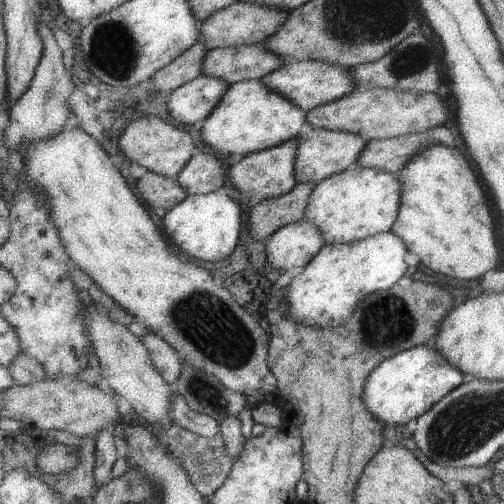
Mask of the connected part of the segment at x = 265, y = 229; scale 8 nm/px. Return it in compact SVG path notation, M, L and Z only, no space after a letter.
M317 183L298 185L287 194L269 196L257 203L250 212L249 229L252 238L263 241L281 227L299 222L306 216L307 204Z

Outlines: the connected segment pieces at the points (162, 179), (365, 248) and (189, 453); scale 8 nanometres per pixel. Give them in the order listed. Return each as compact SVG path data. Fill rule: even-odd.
M147 171L137 180L137 190L143 196L143 200L147 198L148 206L153 210L160 208L170 211L190 195L187 194L187 189L179 184L178 176L166 177L151 171Z
M391 231L359 242L326 243L303 272L287 285L287 312L295 322L309 328L347 324L366 296L390 289L411 271L405 260L407 252L410 250L405 240Z
M178 424L165 429L165 433L167 436L167 451L173 452L173 456L179 456L179 460L183 462L183 468L189 470L189 476L191 476L191 480L197 486L199 492L210 499L214 492L225 484L235 466L235 460L229 458L229 454L227 454L225 436L219 432L219 436L207 438L207 436L195 434L195 432Z

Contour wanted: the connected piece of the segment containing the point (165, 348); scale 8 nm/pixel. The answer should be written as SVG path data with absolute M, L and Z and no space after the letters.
M148 332L141 338L151 353L154 365L162 373L167 384L175 386L179 376L183 374L184 367L178 352L162 336L153 332Z

